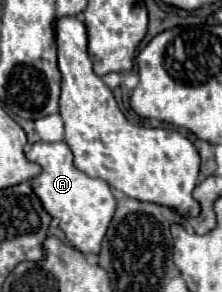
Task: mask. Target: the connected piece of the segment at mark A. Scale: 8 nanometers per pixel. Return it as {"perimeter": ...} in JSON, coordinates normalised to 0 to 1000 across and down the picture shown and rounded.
{"perimeter":[[[167,483],[122,517],[122,545],[194,572],[185,599],[167,599],[140,620],[140,640],[158,647],[167,675],[194,688],[212,729],[266,750],[266,777],[302,805],[311,832],[365,866],[446,866],[455,825],[482,798],[482,777],[509,750],[518,702],[527,702],[500,640],[464,613],[419,613],[374,586],[356,586],[329,565],[329,524],[293,483],[266,490]]]}

